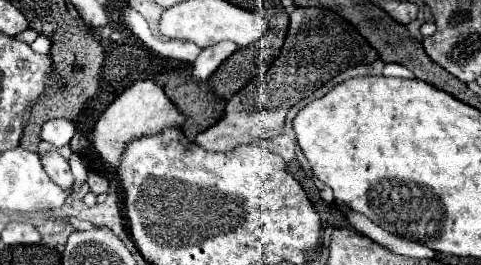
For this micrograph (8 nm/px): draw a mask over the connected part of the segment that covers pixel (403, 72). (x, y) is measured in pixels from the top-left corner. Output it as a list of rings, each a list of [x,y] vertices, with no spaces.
[[[386,63],[382,75],[384,77],[404,77],[404,79],[412,79],[414,77],[414,73],[408,67],[398,65],[398,63]]]

